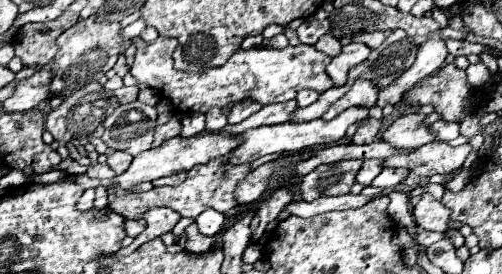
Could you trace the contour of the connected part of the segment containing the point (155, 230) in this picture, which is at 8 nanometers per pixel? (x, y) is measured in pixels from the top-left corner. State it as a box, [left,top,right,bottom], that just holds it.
[116,208,181,258]

